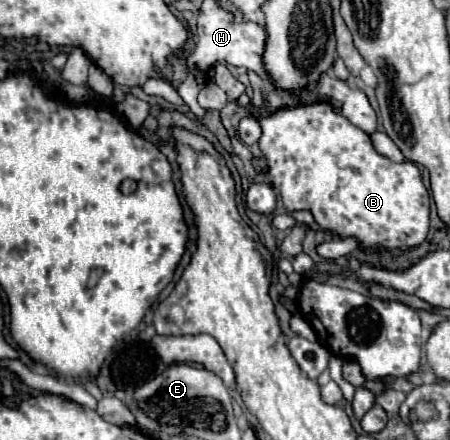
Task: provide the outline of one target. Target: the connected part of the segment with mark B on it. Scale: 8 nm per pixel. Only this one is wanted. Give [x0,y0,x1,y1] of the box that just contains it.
[258,101,430,249]

